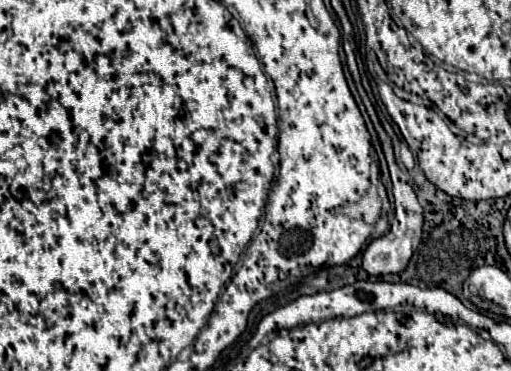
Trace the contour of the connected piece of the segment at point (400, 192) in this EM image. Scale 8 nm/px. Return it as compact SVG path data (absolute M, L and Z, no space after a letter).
M344 40L342 42L342 47L346 54L346 63L356 84L357 91L378 134L381 147L388 164L392 185L394 185L394 187L392 187L392 193L394 193L394 205L396 205L396 207L394 207L394 221L392 221L390 231L388 231L386 235L382 235L382 237L374 239L374 241L372 241L372 243L366 247L364 257L362 257L362 259L364 259L364 261L362 261L362 267L364 267L364 271L366 271L368 275L400 273L400 271L404 271L404 269L406 269L406 265L408 265L408 261L410 261L412 253L416 251L418 243L421 243L422 223L424 223L424 217L422 217L422 207L420 207L420 203L418 203L418 199L416 199L416 193L414 193L414 189L412 189L412 183L410 183L408 173L406 173L406 171L402 171L402 169L396 165L391 139L384 130L376 114L374 106L369 100L368 95L361 83L354 46L350 41Z

